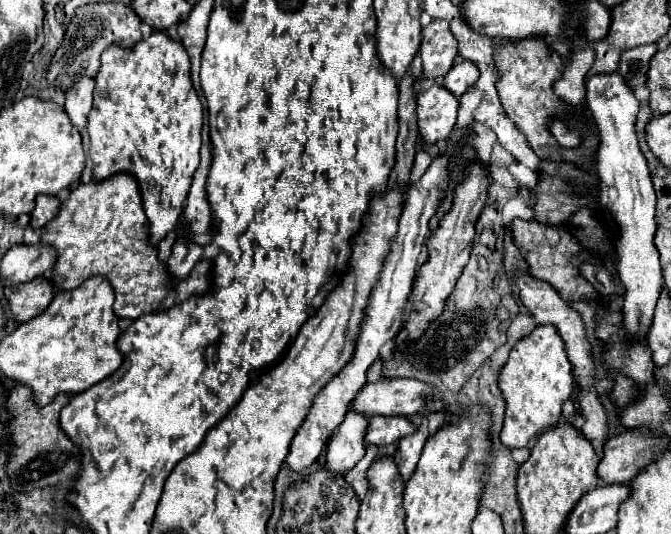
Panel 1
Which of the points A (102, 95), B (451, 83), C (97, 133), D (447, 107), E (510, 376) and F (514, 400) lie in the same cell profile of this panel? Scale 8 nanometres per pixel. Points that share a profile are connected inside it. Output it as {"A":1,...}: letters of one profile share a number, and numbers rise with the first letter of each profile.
{"A":1,"B":2,"C":1,"D":3,"E":4,"F":4}

